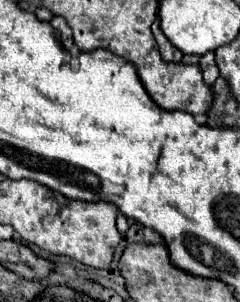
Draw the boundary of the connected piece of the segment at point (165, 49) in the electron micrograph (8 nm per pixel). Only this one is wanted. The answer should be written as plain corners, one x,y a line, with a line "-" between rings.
158,20
152,24
152,34
154,34
156,42
158,42
158,48
160,48
160,54
162,54
164,62
180,62
182,60
182,52
176,50
176,46
160,32

